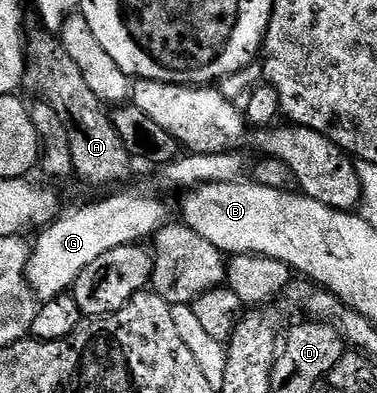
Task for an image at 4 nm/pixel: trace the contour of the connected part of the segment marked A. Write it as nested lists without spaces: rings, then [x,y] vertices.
[[[46,30],[28,31],[25,36],[25,51],[27,54],[26,87],[35,88],[42,103],[53,106],[57,110],[61,122],[65,122],[65,130],[69,130],[69,150],[73,150],[73,166],[75,176],[87,184],[96,184],[103,188],[106,184],[119,184],[131,176],[133,157],[125,150],[125,142],[121,142],[121,134],[111,121],[111,112],[102,100],[89,90],[81,70],[65,54],[65,46],[58,35]]]

